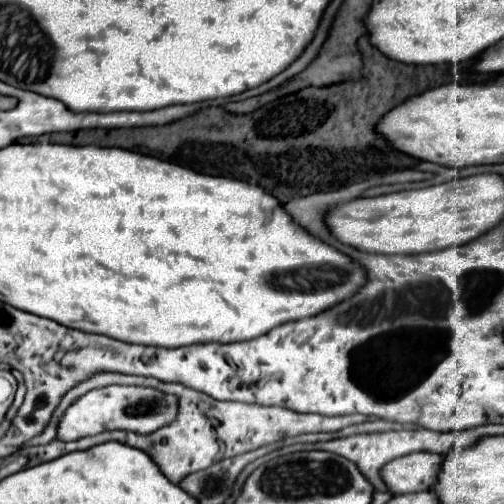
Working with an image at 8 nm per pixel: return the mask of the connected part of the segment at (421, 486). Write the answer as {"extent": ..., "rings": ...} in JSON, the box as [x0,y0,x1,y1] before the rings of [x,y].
{"extent":[381,452,443,494],"rings":[[[427,452],[407,454],[403,458],[395,458],[387,462],[381,468],[381,478],[391,494],[431,490],[441,460],[443,460],[441,456]]]}

